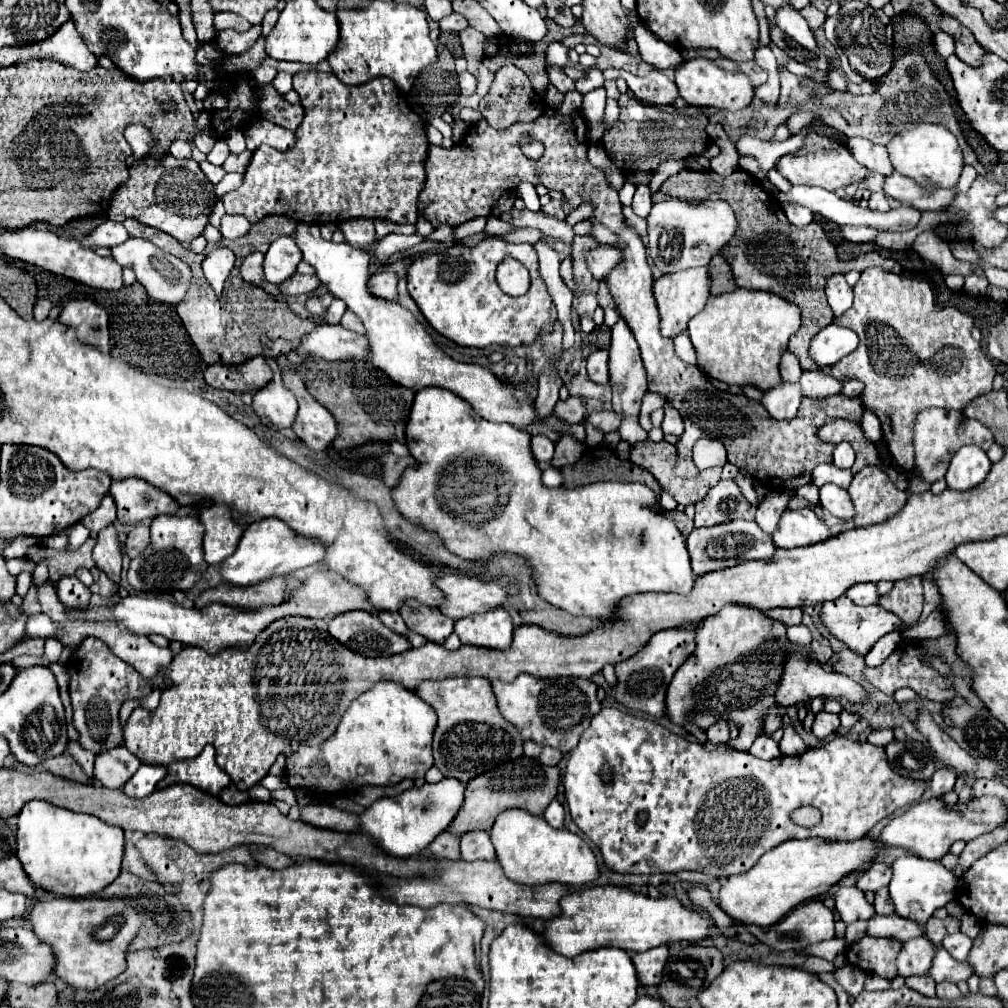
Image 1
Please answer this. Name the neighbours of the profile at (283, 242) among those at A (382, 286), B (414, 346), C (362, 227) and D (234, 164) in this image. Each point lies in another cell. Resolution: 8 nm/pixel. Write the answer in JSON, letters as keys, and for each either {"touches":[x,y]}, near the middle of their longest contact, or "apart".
{"A":"apart","B":{"touches":[298,246]},"C":"apart","D":"apart"}

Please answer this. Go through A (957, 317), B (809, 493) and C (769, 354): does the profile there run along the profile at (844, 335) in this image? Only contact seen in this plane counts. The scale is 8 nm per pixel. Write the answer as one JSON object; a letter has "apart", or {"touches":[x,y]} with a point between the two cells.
{"A":{"touches":[857,344]},"B":"apart","C":"apart"}

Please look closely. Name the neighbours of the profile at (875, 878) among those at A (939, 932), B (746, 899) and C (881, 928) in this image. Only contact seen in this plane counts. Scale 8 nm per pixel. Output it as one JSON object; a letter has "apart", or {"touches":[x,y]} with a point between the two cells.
{"A":"apart","B":{"touches":[867,867]},"C":"apart"}

